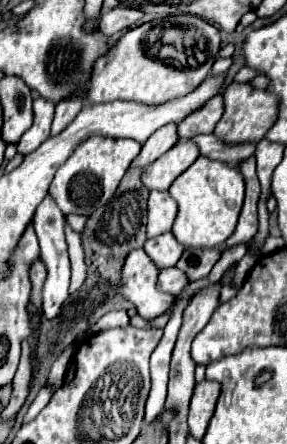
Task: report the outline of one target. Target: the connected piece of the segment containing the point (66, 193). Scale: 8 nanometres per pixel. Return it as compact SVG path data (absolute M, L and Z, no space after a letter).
M90 137L56 171L54 181L50 185L50 197L54 199L54 203L60 207L60 211L64 215L68 215L68 213L86 215L86 217L92 215L98 207L106 205L112 199L112 195L114 195L120 179L124 177L126 169L136 159L136 155L140 153L140 149L142 149L142 143L138 143L134 139Z

